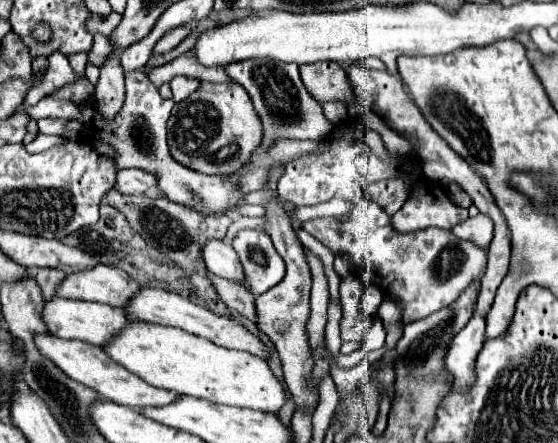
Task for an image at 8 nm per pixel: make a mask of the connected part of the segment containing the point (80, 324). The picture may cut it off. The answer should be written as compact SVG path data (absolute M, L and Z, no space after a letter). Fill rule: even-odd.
M55 297L53 301L45 303L43 319L45 319L51 335L57 335L61 339L79 339L79 341L99 345L99 347L105 345L107 341L111 341L127 325L127 315L123 309L117 309L111 305L101 305L101 303L63 299L63 297Z

